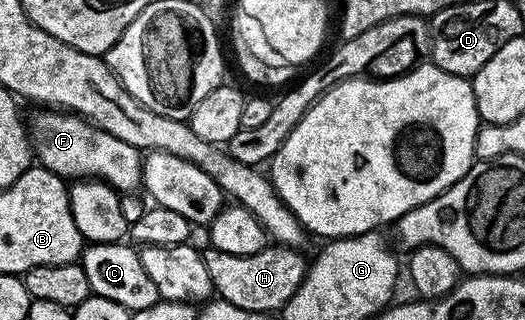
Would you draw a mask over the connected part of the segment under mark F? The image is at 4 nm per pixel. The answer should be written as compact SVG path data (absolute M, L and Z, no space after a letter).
M39 110L32 120L30 117L29 135L34 159L53 174L103 181L119 194L134 193L143 183L140 149L129 146L129 142L121 142L121 138L113 138L113 134L81 116L62 110Z

